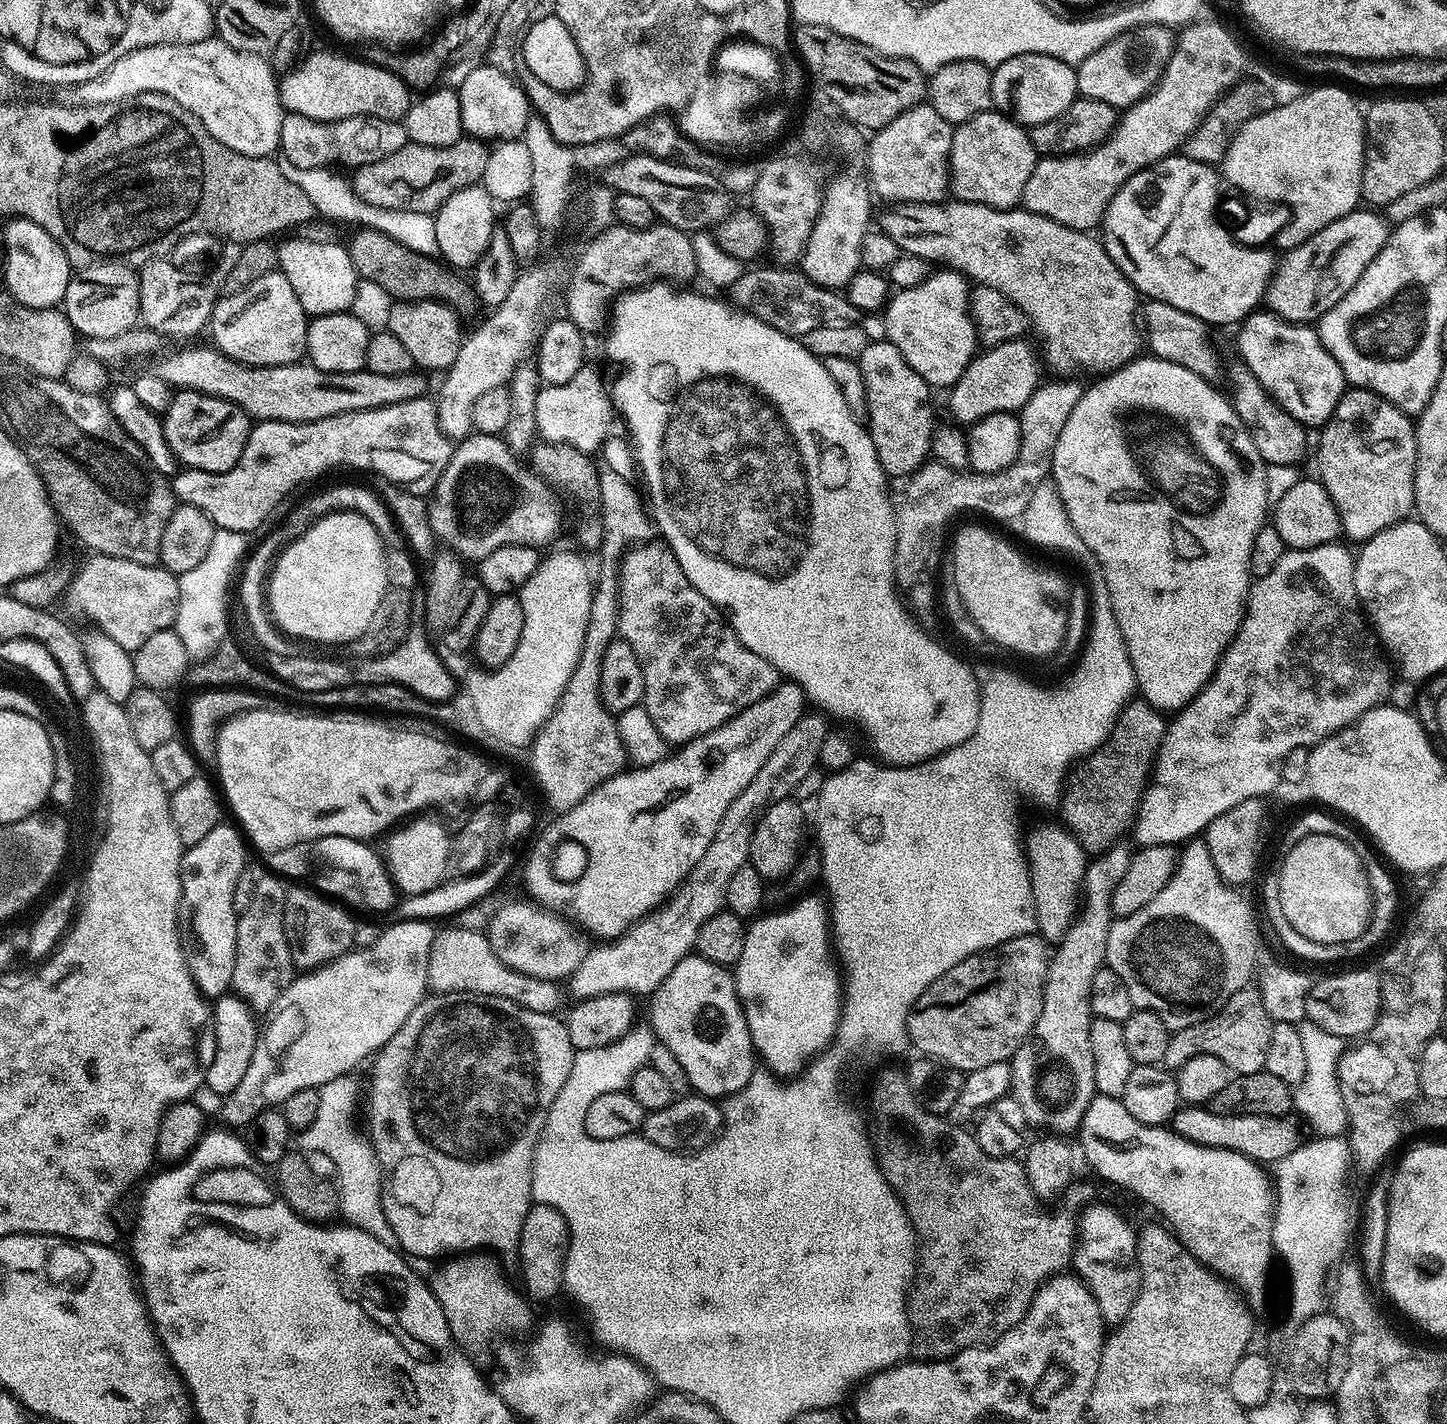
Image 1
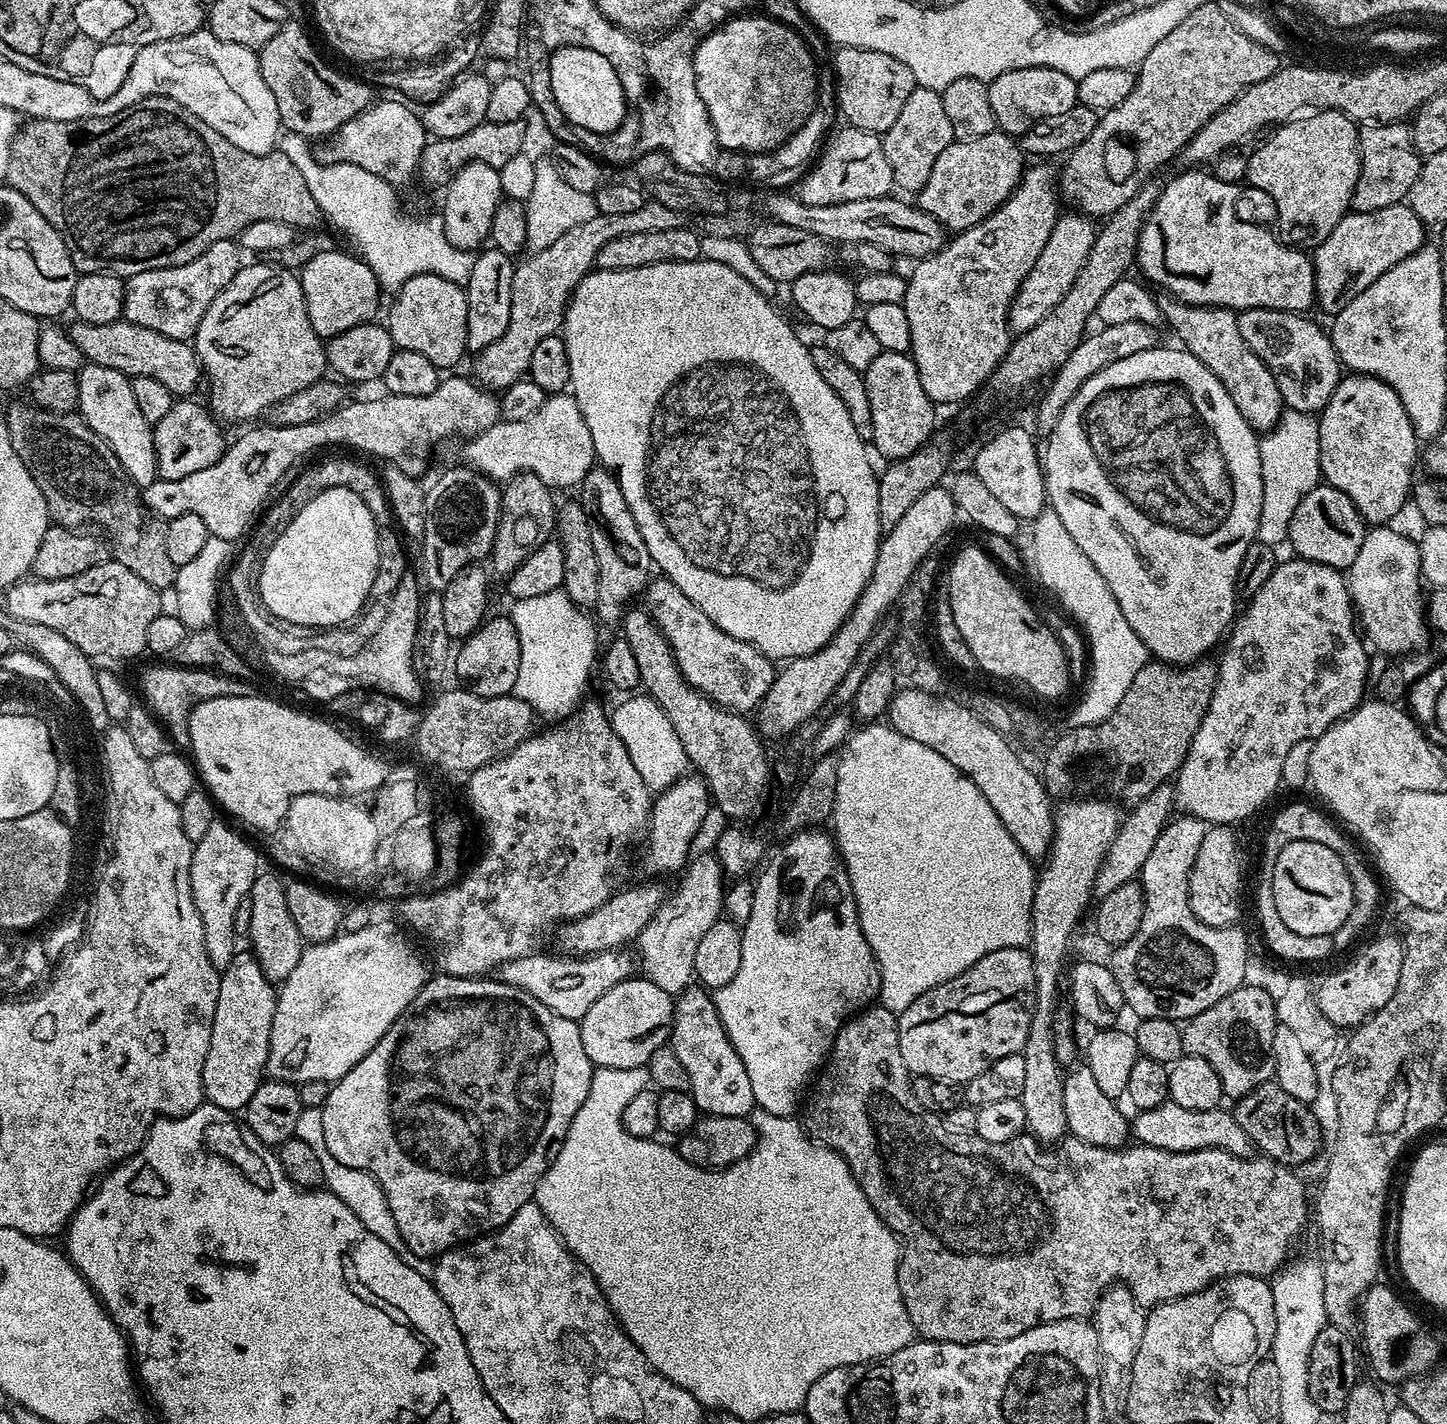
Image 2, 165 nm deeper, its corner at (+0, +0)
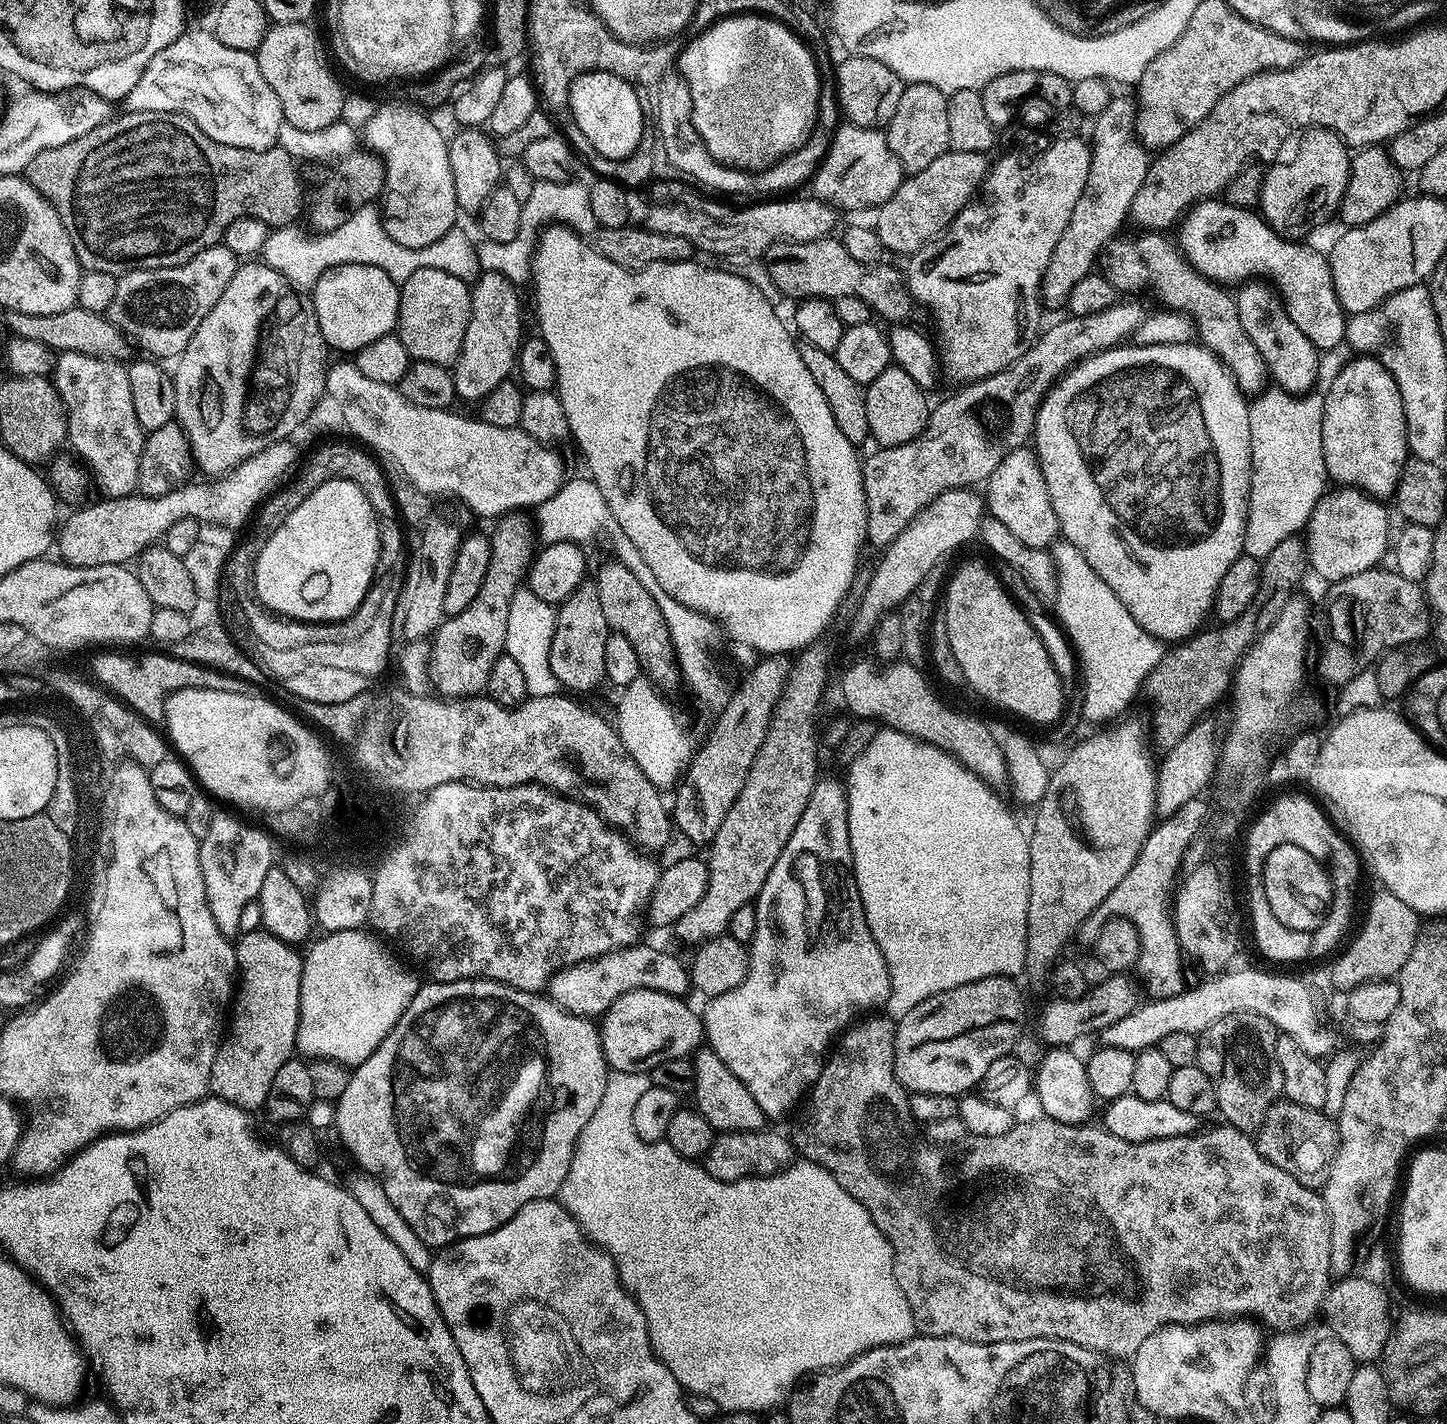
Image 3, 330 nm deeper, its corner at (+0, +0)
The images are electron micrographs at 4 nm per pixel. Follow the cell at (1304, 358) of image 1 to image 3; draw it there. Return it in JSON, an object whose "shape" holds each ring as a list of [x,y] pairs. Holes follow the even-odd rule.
{"shape":[[[1252,278],[1241,283],[1237,287],[1240,289],[1235,289],[1238,318],[1242,318],[1242,327],[1246,329],[1246,334],[1250,334],[1250,342],[1254,342],[1254,346],[1258,346],[1258,354],[1262,354],[1262,362],[1266,362],[1268,375],[1275,382],[1275,385],[1283,389],[1284,392],[1311,393],[1315,389],[1312,387],[1316,384],[1316,375],[1320,372],[1321,353],[1310,342],[1310,338],[1306,338],[1306,334],[1302,334],[1302,330],[1298,330],[1298,326],[1290,318],[1290,314],[1284,309],[1283,299],[1278,295],[1277,289],[1271,283],[1268,285],[1263,284],[1263,282],[1265,282],[1263,279]]]}

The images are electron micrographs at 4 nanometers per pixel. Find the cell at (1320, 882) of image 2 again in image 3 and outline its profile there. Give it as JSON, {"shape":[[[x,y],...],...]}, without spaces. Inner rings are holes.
{"shape":[[[1283,844],[1270,850],[1270,854],[1265,858],[1263,876],[1266,899],[1275,917],[1294,930],[1315,932],[1332,902],[1332,883],[1324,865],[1319,864],[1310,854],[1306,854],[1306,850]]]}

